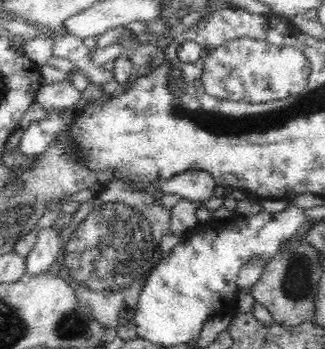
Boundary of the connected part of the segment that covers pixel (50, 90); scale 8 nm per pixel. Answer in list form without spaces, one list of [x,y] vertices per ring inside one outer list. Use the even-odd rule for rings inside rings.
[[[57,83],[43,84],[35,97],[34,103],[37,103],[45,111],[59,109],[73,112],[81,106],[81,101],[80,93],[73,87],[67,87],[65,83]]]

